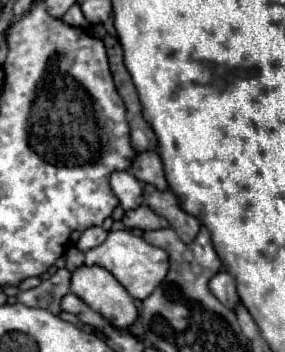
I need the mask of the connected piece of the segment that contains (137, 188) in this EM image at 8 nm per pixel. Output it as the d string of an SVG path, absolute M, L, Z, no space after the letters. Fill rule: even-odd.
M129 171L111 173L111 189L125 211L135 209L143 203L143 185Z

